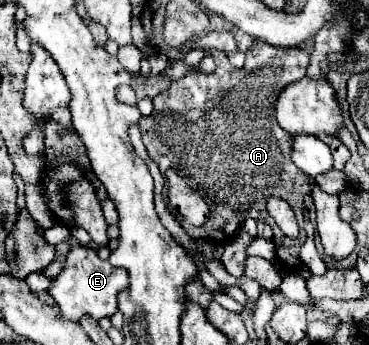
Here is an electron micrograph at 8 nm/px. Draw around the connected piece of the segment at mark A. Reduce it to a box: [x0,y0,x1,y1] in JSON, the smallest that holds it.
[140,40,310,270]

